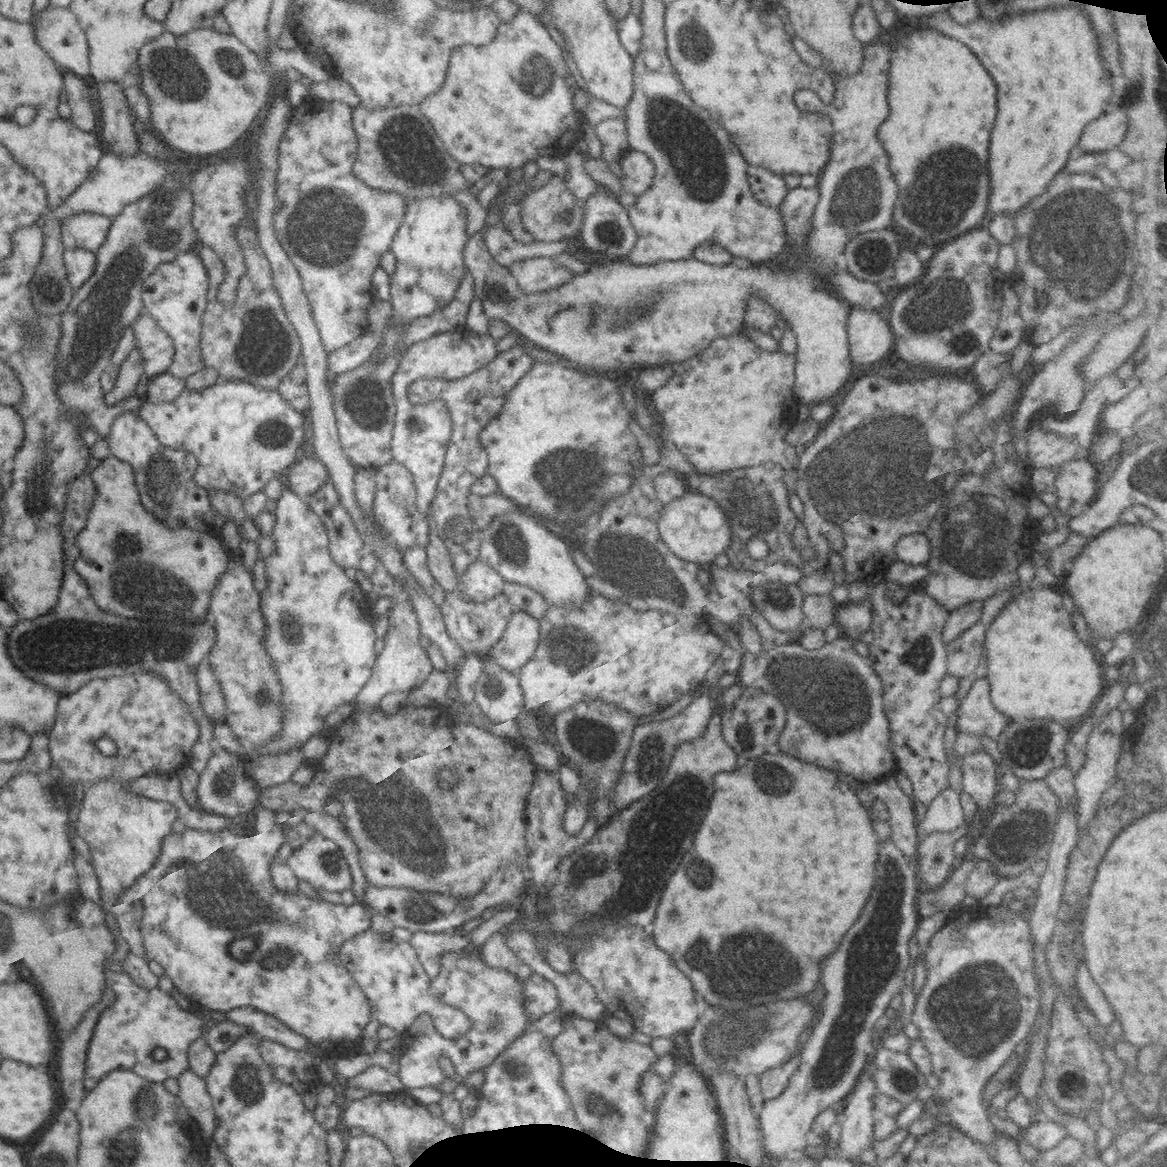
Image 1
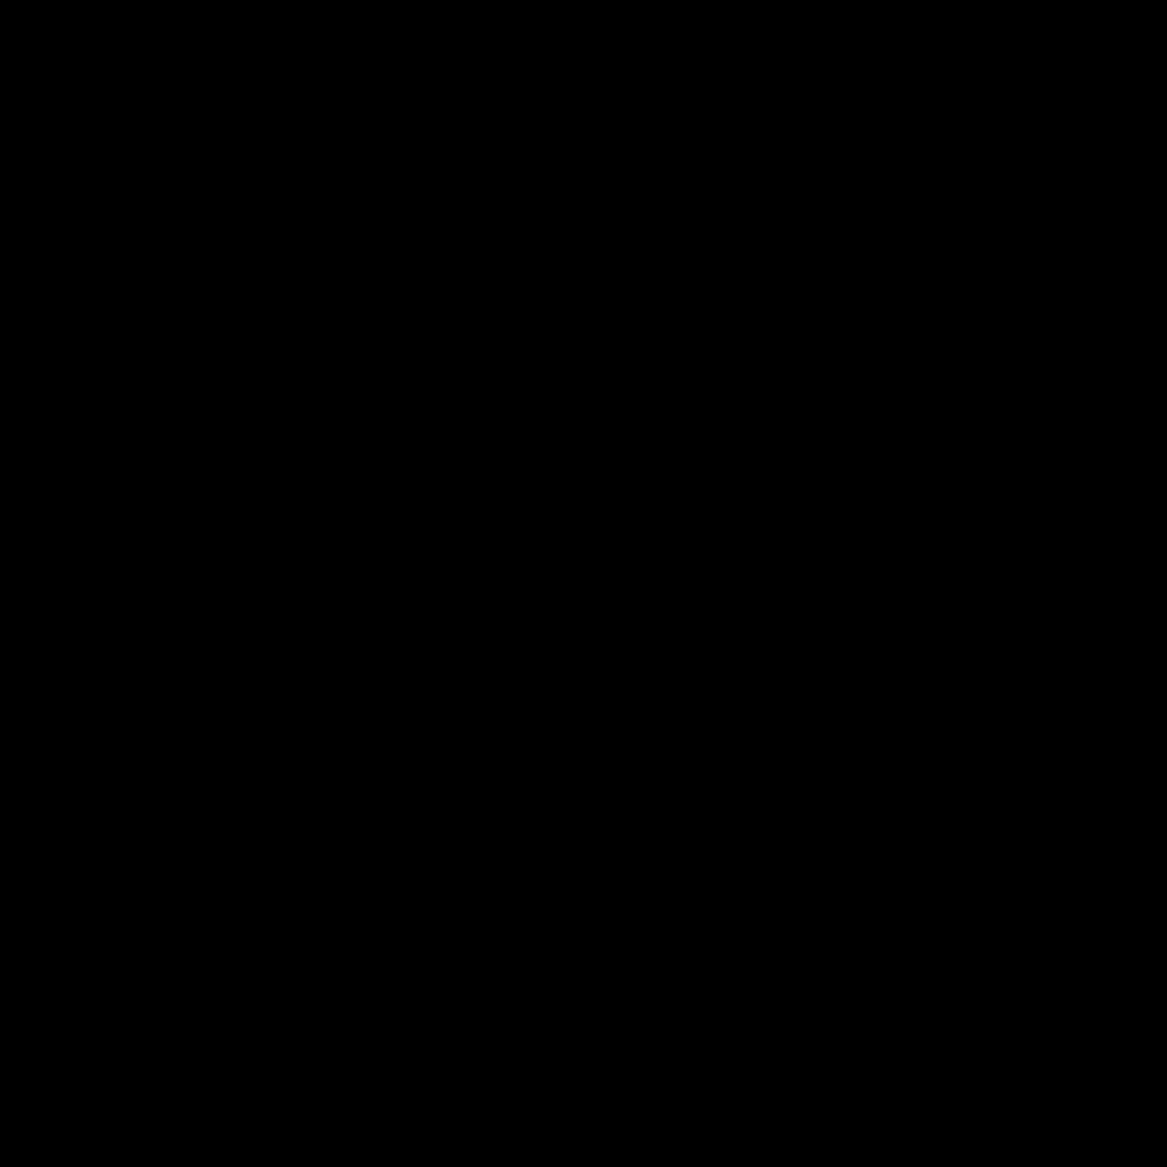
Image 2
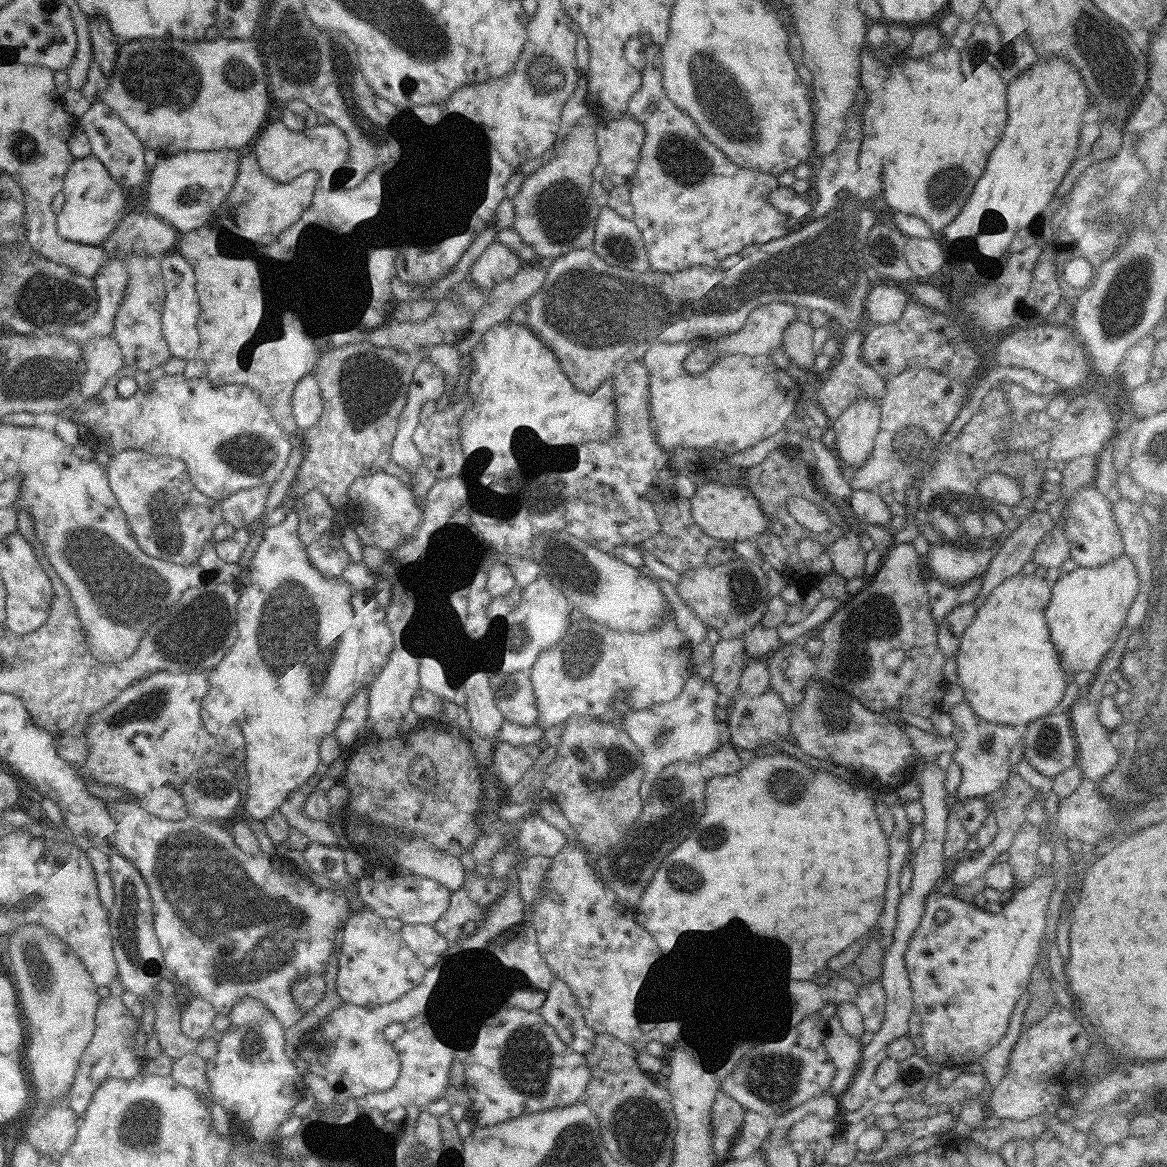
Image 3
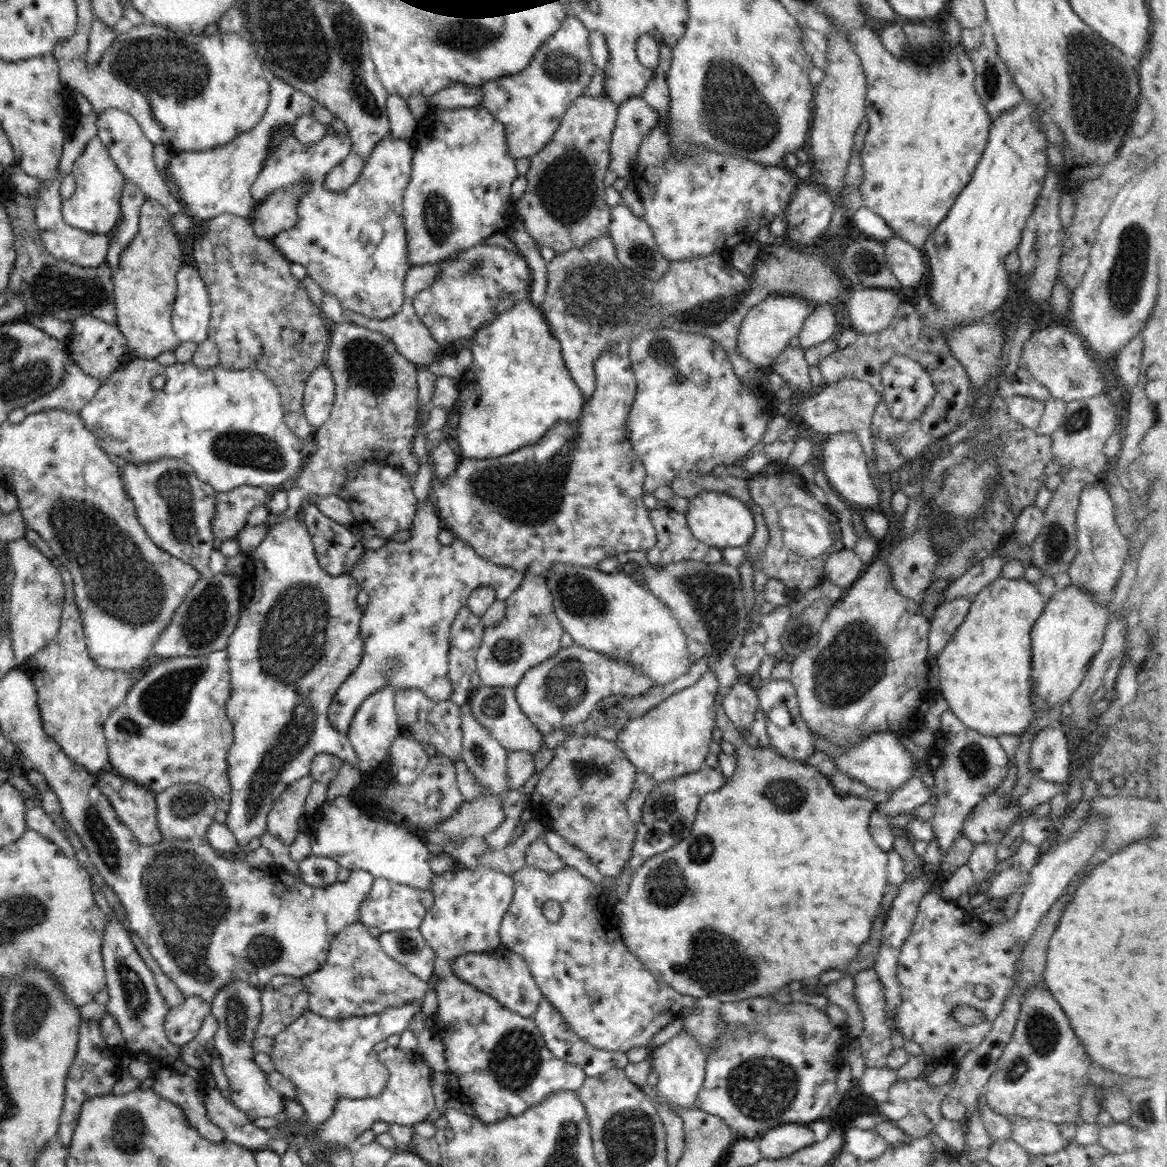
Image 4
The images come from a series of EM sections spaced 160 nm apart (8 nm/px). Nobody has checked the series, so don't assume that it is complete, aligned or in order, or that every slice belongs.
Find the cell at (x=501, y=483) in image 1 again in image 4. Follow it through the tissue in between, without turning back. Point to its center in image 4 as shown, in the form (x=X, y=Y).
(x=518, y=388)

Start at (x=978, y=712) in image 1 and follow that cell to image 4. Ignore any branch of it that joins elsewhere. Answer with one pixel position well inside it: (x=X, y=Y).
(x=967, y=766)

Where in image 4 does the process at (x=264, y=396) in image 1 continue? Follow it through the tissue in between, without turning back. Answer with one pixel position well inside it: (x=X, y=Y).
(x=229, y=425)

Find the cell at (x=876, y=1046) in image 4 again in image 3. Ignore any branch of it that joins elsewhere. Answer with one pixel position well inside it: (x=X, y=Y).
(x=870, y=1002)

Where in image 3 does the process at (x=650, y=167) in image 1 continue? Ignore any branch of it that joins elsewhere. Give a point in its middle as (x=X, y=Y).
(x=620, y=142)

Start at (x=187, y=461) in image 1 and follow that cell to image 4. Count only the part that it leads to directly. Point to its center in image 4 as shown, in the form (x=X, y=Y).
(x=176, y=510)

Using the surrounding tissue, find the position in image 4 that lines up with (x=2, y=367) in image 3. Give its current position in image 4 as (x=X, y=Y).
(x=12, y=358)

